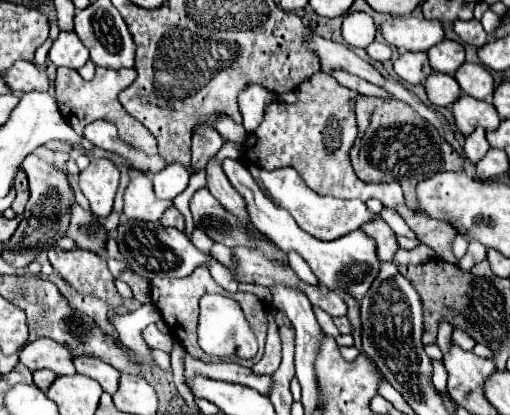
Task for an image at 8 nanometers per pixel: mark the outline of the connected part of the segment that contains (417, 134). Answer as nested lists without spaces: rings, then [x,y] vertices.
[[[355,97],[359,135],[350,150],[350,160],[359,179],[369,183],[391,183],[395,179],[405,193],[405,201],[411,209],[417,207],[415,187],[421,179],[439,171],[463,171],[465,159],[453,151],[453,147],[433,129],[411,105],[395,99]]]

